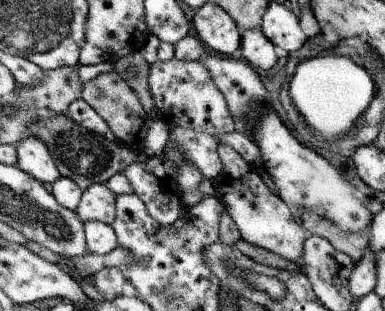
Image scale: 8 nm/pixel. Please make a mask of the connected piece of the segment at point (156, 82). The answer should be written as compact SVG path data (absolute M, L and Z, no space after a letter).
M171 58L167 62L157 60L150 66L148 83L159 120L171 130L174 127L183 127L212 135L230 134L237 130L237 123L228 109L225 96L215 84L210 69L203 61L177 60L177 58Z

